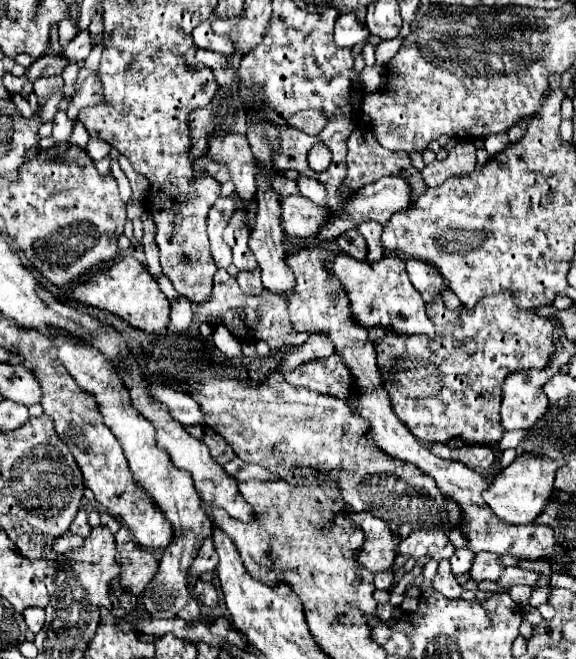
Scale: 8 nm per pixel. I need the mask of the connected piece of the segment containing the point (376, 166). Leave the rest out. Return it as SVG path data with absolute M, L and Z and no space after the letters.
M360 126L360 128L356 128L356 130L352 132L352 136L348 138L348 178L346 178L346 182L344 182L344 188L346 188L346 190L356 190L358 184L372 184L372 182L380 180L382 176L400 176L400 178L404 178L410 186L416 186L416 190L414 190L416 196L414 196L414 198L418 198L418 196L426 190L426 184L424 184L424 180L422 180L422 174L420 174L416 168L412 168L410 156L408 156L406 152L392 152L392 150L382 148L382 146L376 142L376 138L372 136L370 130L364 128L364 126Z

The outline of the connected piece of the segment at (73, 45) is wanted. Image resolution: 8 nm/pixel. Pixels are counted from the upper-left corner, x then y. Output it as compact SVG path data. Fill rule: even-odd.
M88 30L78 32L78 34L68 42L68 46L64 48L64 52L66 52L66 56L68 56L74 64L84 62L84 60L90 56L90 52L92 52L90 32L88 32Z

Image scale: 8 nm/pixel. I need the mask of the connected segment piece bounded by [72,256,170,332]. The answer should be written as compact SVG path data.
M128 256L120 262L116 262L112 268L92 274L82 284L78 284L72 294L76 300L80 300L88 306L112 312L112 314L120 316L122 320L130 322L134 328L140 328L146 332L162 330L162 328L166 328L166 324L170 320L168 298L160 292L156 280L134 256Z

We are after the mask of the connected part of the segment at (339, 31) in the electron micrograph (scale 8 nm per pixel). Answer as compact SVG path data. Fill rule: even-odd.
M342 14L336 20L334 42L338 46L354 46L354 44L364 42L368 36L370 36L368 26L364 22L360 22L356 14Z

